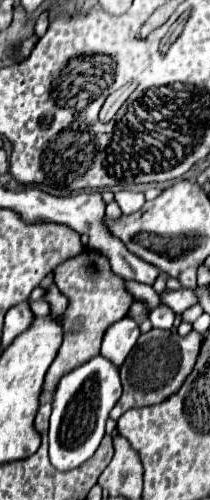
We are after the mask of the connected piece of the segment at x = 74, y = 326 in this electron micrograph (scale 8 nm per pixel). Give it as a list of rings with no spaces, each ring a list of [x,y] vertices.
[[[86,250],[80,256],[74,256],[72,260],[66,260],[64,264],[60,264],[60,268],[56,268],[54,274],[56,274],[54,276],[56,286],[60,288],[62,294],[68,294],[70,306],[66,308],[62,316],[58,316],[64,330],[64,340],[42,386],[42,394],[50,398],[54,396],[56,384],[64,374],[72,372],[72,368],[78,368],[80,364],[88,362],[92,356],[100,354],[104,332],[116,320],[124,318],[132,304],[132,294],[126,292],[122,278],[110,270],[108,260],[104,260],[104,256],[100,256],[98,252]]]

